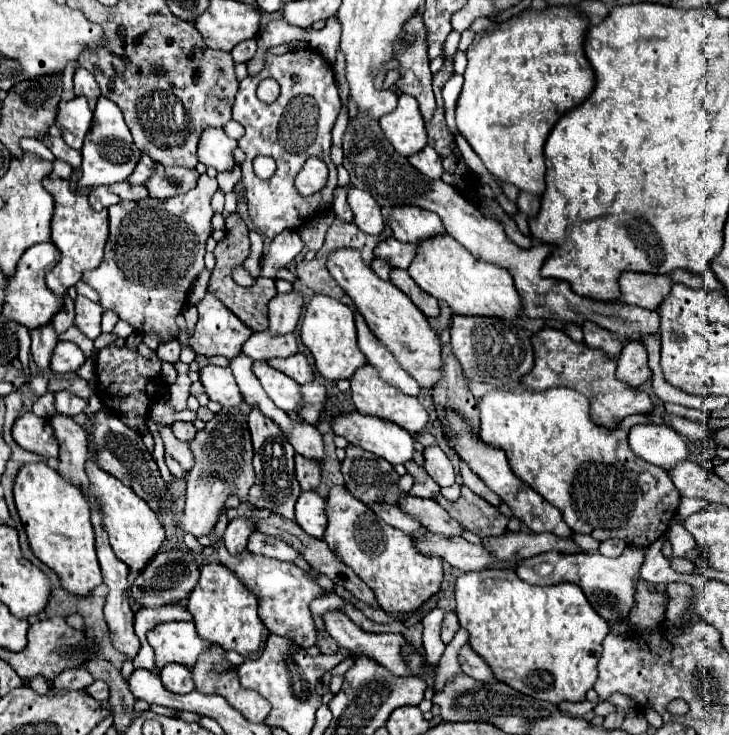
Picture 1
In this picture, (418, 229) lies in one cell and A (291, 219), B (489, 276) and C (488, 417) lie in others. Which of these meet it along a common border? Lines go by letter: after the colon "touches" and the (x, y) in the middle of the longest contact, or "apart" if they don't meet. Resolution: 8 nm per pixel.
A: apart
B: touches (430, 237)
C: apart

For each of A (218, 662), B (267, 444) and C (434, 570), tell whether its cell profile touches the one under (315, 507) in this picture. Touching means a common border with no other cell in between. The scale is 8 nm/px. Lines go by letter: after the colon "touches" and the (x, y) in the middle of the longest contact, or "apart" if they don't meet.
A: apart
B: touches (295, 504)
C: touches (326, 518)

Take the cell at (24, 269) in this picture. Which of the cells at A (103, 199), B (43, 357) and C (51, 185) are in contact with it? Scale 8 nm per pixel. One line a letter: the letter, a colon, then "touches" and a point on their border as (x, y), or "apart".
A: apart
B: touches (39, 326)
C: touches (51, 269)

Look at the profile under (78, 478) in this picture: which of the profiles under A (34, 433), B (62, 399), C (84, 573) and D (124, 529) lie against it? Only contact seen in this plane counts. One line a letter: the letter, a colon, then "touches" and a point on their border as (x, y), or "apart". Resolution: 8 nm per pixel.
A: touches (55, 437)
B: touches (63, 414)
C: touches (69, 481)
D: touches (85, 471)

